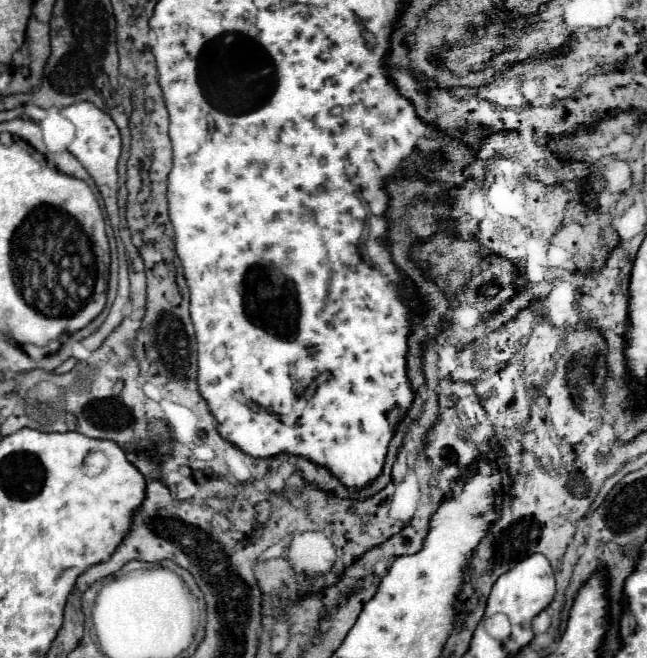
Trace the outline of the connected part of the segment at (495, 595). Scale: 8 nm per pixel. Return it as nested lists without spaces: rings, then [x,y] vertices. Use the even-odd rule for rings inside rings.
[[[542,554],[528,556],[528,558],[520,560],[518,566],[514,566],[514,570],[508,570],[506,574],[502,574],[502,578],[496,580],[494,590],[490,592],[490,598],[488,598],[488,604],[486,604],[484,620],[490,614],[502,612],[502,614],[508,616],[512,630],[532,630],[534,616],[538,612],[542,612],[552,602],[554,592],[556,592],[556,584],[554,584],[554,572],[552,572],[550,562],[546,562],[546,558]]]

